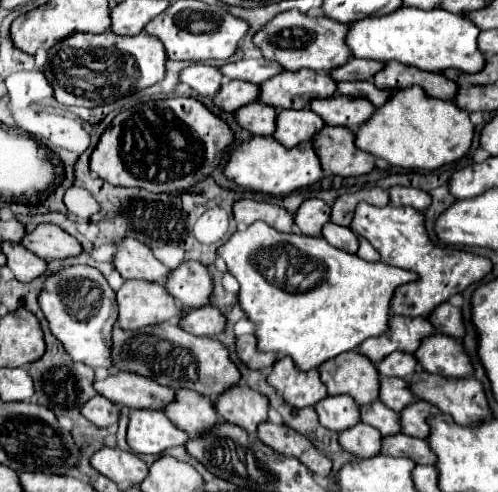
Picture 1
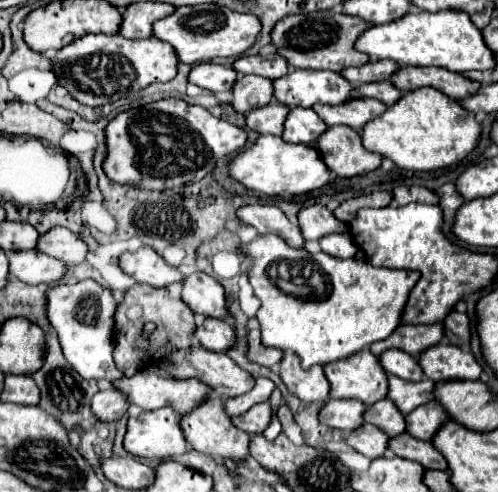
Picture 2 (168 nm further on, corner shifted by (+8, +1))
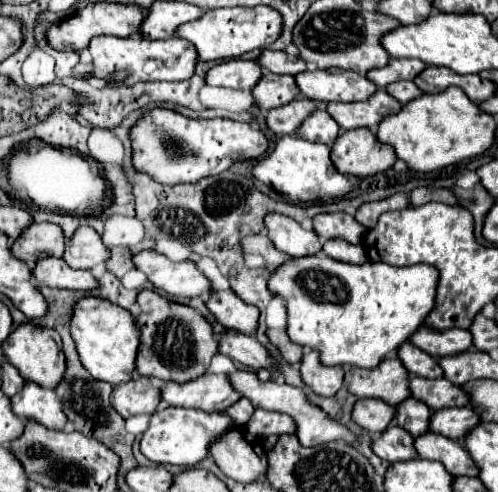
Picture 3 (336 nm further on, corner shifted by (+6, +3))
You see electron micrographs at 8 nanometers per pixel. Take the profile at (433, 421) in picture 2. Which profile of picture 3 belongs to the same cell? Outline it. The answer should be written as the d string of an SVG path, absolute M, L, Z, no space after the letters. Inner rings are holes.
M470 406L444 408L444 410L436 410L432 414L430 430L436 434L444 434L452 440L462 440L462 434L466 434L466 430L470 430L470 426L478 426L478 422L480 422L480 418Z

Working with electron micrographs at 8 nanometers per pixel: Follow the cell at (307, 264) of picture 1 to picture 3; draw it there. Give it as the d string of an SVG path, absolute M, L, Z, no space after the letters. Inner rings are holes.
M324 254L294 258L282 264L268 282L268 288L288 302L292 342L318 350L326 366L356 364L360 368L378 366L424 324L436 306L436 286L438 270L428 264L406 268L382 262L346 264Z

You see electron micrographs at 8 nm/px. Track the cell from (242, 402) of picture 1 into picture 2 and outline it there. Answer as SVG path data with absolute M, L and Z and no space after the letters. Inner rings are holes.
M260 402L260 404L254 404L246 414L232 416L232 424L254 436L254 434L262 434L268 428L270 416L272 416L270 402Z

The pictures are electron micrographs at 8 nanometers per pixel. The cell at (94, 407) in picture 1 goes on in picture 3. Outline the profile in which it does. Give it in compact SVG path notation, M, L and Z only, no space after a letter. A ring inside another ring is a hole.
M136 376L136 380L116 386L112 392L114 410L118 410L124 418L136 414L154 414L160 402L162 398L158 384L144 376Z

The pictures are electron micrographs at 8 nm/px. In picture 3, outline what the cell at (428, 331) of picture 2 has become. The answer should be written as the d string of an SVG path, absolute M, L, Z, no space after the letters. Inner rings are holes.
M422 326L410 338L410 342L434 358L444 358L444 356L456 356L460 352L470 350L472 334L468 330L460 330L460 328L450 328L450 330L440 332L440 330Z

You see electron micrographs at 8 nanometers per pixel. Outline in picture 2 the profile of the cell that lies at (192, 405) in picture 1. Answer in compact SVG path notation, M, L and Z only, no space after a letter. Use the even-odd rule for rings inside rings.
M210 396L208 400L198 404L190 412L182 414L180 428L182 428L188 444L198 452L206 452L206 454L212 454L218 458L228 458L228 460L242 460L248 456L248 434L232 426L232 422L226 414L226 408L224 408L224 400L220 396Z

